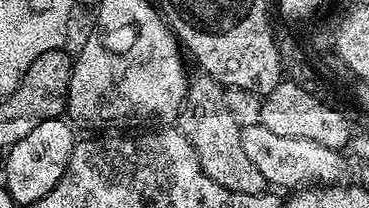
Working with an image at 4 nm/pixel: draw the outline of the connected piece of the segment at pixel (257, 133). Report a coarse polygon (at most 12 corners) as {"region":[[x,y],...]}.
{"region":[[259,123],[241,147],[275,190],[339,186],[348,157]]}

